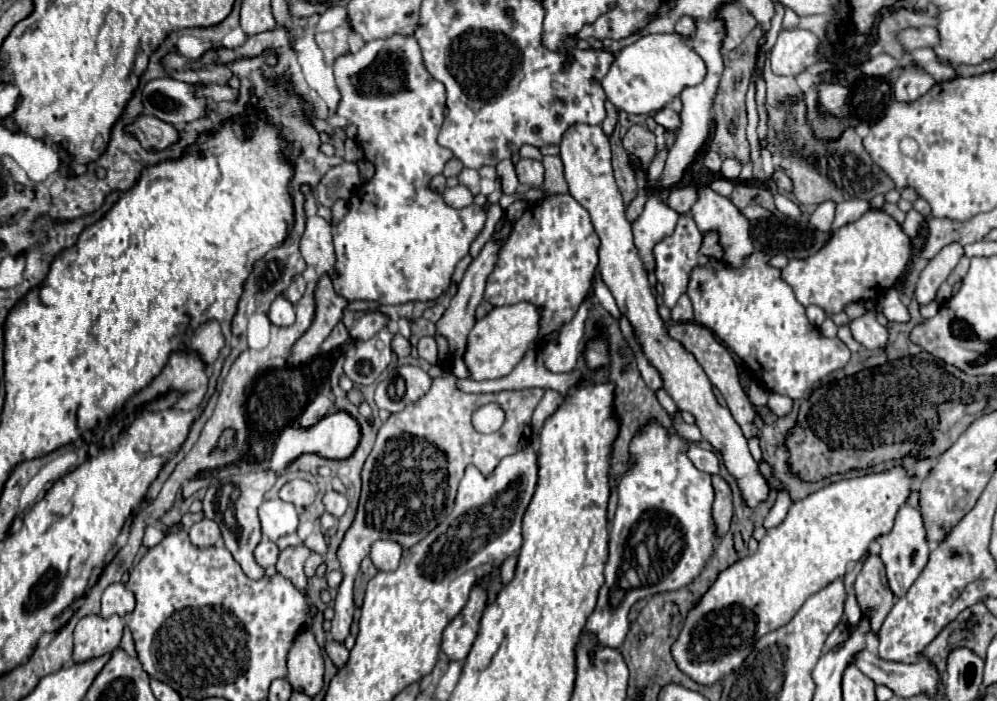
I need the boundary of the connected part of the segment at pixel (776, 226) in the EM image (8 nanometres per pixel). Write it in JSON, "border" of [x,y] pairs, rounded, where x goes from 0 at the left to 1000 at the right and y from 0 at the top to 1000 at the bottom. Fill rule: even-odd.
{"border":[[[773,308],[763,311],[753,325],[753,340],[759,351],[759,357],[765,357],[769,362],[787,362],[793,368],[811,368],[819,357],[827,351],[831,342],[831,334],[815,325],[809,317],[797,317],[787,308]]]}

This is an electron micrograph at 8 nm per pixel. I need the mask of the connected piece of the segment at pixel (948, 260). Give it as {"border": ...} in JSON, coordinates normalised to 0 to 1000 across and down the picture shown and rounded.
{"border":[[[954,348],[948,351],[932,377],[930,382],[924,388],[922,402],[920,402],[920,431],[922,437],[930,437],[932,431],[938,428],[942,408],[950,399],[950,394],[954,391],[954,385],[960,379],[962,368],[966,365],[966,351],[962,348]]]}

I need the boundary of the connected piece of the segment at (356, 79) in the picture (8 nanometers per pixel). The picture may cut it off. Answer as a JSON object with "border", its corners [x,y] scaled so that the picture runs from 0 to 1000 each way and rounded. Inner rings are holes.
{"border":[[[414,51],[368,60],[358,77],[340,80],[334,91],[336,117],[342,131],[338,163],[358,180],[358,203],[370,231],[376,234],[376,251],[362,265],[350,288],[346,311],[332,322],[338,359],[338,397],[334,402],[338,419],[348,428],[376,428],[380,434],[406,434],[414,428],[436,428],[452,405],[456,377],[470,362],[472,345],[486,322],[488,302],[484,294],[456,300],[444,288],[440,277],[426,265],[426,245],[442,245],[446,231],[454,225],[452,214],[438,205],[438,191],[444,177],[446,128],[428,106],[422,71]]]}

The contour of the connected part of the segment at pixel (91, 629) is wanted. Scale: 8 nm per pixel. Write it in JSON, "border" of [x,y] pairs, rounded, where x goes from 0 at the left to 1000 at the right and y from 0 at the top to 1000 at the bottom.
{"border":[[[97,876],[81,882],[75,896],[73,942],[85,944],[85,942],[97,939],[101,933],[113,930],[121,916],[123,896],[125,896],[123,884],[117,876],[113,876],[109,882],[103,882]]]}

